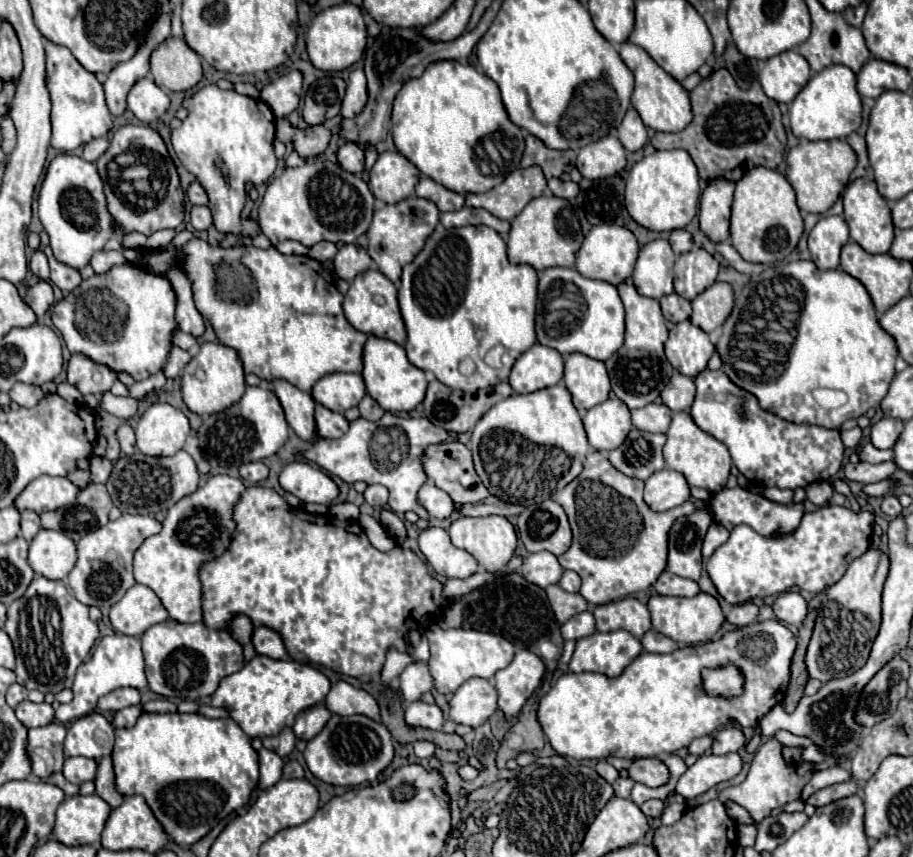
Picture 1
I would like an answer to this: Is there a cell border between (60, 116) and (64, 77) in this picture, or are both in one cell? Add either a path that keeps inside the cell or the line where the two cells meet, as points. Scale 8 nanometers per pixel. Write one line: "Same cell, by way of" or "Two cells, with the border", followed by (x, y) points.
Same cell, by way of (61, 96)

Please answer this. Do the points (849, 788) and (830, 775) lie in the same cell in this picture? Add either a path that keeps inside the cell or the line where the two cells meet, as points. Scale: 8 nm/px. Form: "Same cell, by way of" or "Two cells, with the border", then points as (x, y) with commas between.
Two cells, with the border (805, 802), (812, 793), (816, 793), (816, 791), (820, 791), (824, 787), (853, 780)

